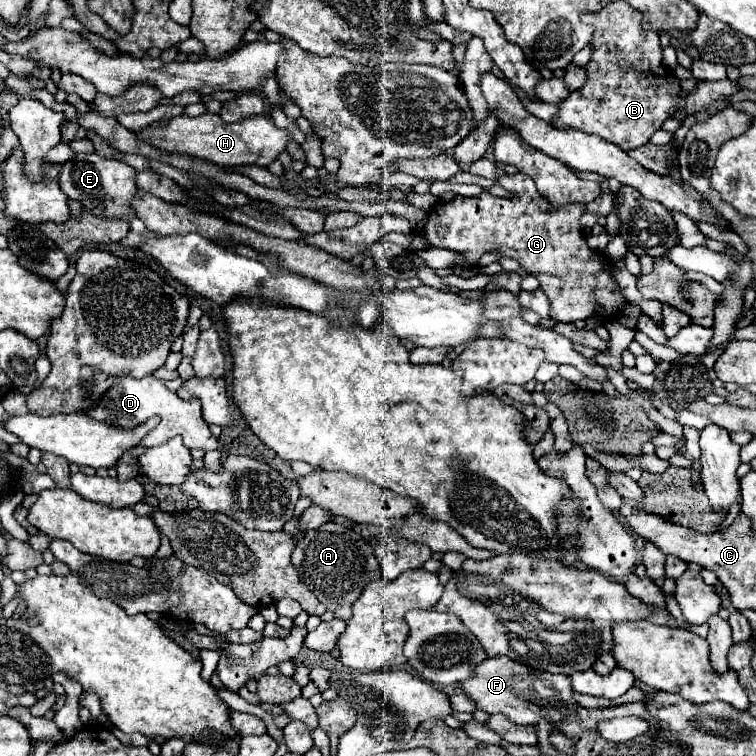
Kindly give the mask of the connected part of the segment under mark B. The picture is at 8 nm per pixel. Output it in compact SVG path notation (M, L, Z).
M611 1L601 11L581 15L581 21L593 27L591 39L591 59L585 65L587 81L581 89L573 91L565 103L559 105L559 115L555 127L561 129L579 129L591 135L597 135L609 143L615 143L623 151L637 149L649 143L651 135L661 129L661 125L679 109L681 87L675 73L663 65L663 49L659 35L655 31L641 31L641 13L633 11L623 1Z

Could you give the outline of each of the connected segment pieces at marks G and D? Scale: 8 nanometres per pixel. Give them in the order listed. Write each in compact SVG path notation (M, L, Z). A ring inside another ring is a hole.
M520 172L503 174L499 178L498 184L512 196L499 197L483 191L477 197L457 195L449 203L437 203L419 231L425 247L451 249L459 253L467 265L477 265L481 255L489 251L517 259L527 273L539 279L539 287L549 297L549 316L561 323L621 311L627 305L627 299L613 277L613 263L605 253L589 249L579 225L579 219L587 207L583 203L567 203L561 207L549 205L549 201L541 199L537 193L533 180ZM527 197L533 197L535 213L529 211Z
M131 375L123 377L123 381L115 387L111 387L103 399L89 411L85 411L85 415L107 423L107 425L117 425L117 427L137 427L141 423L145 423L149 417L159 415L161 423L141 441L143 447L151 447L151 445L161 445L167 439L181 435L183 445L187 449L203 449L203 451L211 451L211 449L221 449L221 441L217 437L211 435L207 423L203 421L201 415L201 403L197 399L179 399L173 391L169 391L165 387L163 381L159 381L153 375L147 375L143 379L133 379Z

